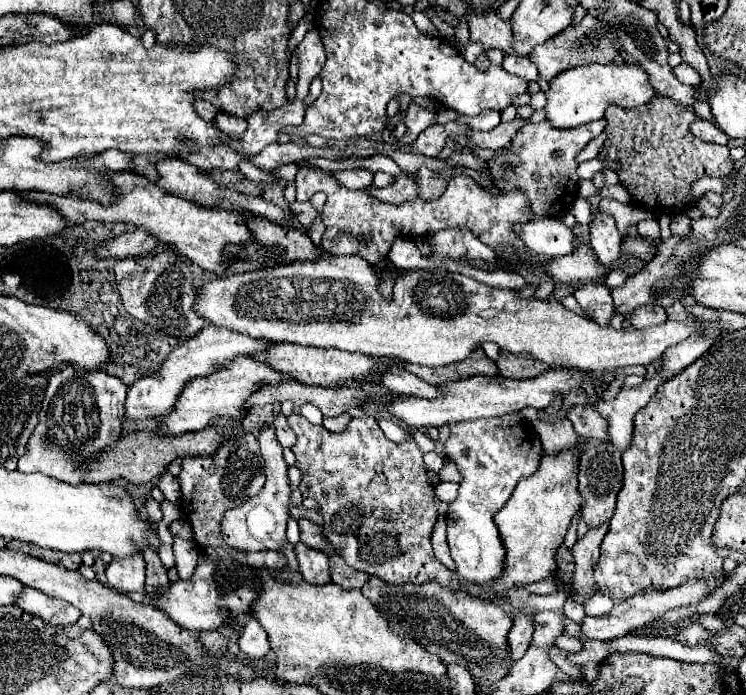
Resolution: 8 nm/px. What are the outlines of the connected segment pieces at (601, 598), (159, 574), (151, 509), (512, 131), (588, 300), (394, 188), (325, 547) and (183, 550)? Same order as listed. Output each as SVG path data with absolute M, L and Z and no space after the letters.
M597 590L584 604L584 611L585 615L590 617L607 615L611 612L611 600L609 596Z
M147 548L143 552L145 562L147 562L147 582L145 582L145 590L153 596L155 592L159 592L161 588L167 588L169 578L167 578L167 570L163 568L159 554L153 552L153 548Z
M151 495L147 497L147 501L145 502L145 509L152 523L158 523L161 520L163 515L160 509L160 505L158 502L153 500Z
M513 120L513 122L507 122L507 124L499 124L497 128L489 130L489 132L475 132L475 130L469 130L467 136L469 140L479 146L479 148L489 148L489 150L501 150L505 146L511 144L511 138L517 134L517 130L525 124L527 120Z
M589 282L581 288L577 288L577 302L583 306L583 310L601 326L609 324L609 318L615 315L611 290L605 284Z
M399 176L395 184L387 186L387 188L367 188L369 196L381 200L381 202L389 202L389 204L401 204L407 200L417 198L417 184L409 178L409 176Z
M301 518L301 520L299 520L299 530L301 530L301 542L305 542L309 548L321 550L321 552L325 552L325 554L331 550L331 544L323 538L321 528L319 528L315 522Z
M175 538L173 544L173 552L175 552L175 568L179 572L179 578L187 580L193 576L197 560L199 560L199 550L193 542L183 540L183 538Z

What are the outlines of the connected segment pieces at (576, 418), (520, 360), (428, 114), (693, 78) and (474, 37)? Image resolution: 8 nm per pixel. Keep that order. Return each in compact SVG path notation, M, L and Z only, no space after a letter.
M571 406L567 412L567 418L573 422L575 432L581 438L595 438L601 442L607 442L607 422L601 418L601 414L593 406Z
M505 350L499 352L497 368L501 376L515 378L515 380L541 376L541 372L547 370L545 364L541 364L541 360L533 360L533 356L513 356L511 352L505 352Z
M411 103L406 111L405 124L407 127L407 132L403 139L405 144L411 144L416 140L421 132L433 124L435 120L435 112L431 110L423 110L421 106L415 106Z
M680 64L677 68L673 68L673 74L677 76L677 80L681 80L681 84L698 87L701 84L701 77L697 71L688 64Z
M485 12L485 14L473 14L467 20L469 32L471 32L471 42L481 42L485 50L489 48L499 48L507 54L513 54L513 34L507 22L495 16L495 12Z

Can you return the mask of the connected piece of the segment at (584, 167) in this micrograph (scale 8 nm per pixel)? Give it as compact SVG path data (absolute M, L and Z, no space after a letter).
M593 158L593 160L583 162L583 164L577 168L577 174L579 174L579 178L581 178L581 180L591 180L591 178L593 178L593 174L595 174L595 172L599 172L601 168L605 168L605 164L603 164L603 162L599 162L597 158Z

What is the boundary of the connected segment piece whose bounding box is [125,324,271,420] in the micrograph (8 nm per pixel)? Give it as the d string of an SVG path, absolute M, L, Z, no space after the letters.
M205 326L201 332L197 332L197 336L185 340L179 348L175 348L167 360L163 362L161 368L157 368L155 372L141 376L127 392L127 400L125 400L125 414L127 418L155 418L155 416L165 416L173 410L173 404L177 402L177 396L181 392L181 388L195 376L207 376L211 372L215 372L219 366L223 366L225 362L237 358L237 356L249 356L257 350L267 350L271 344L265 340L257 340L251 338L247 334L239 334L227 328L217 328L217 326Z

